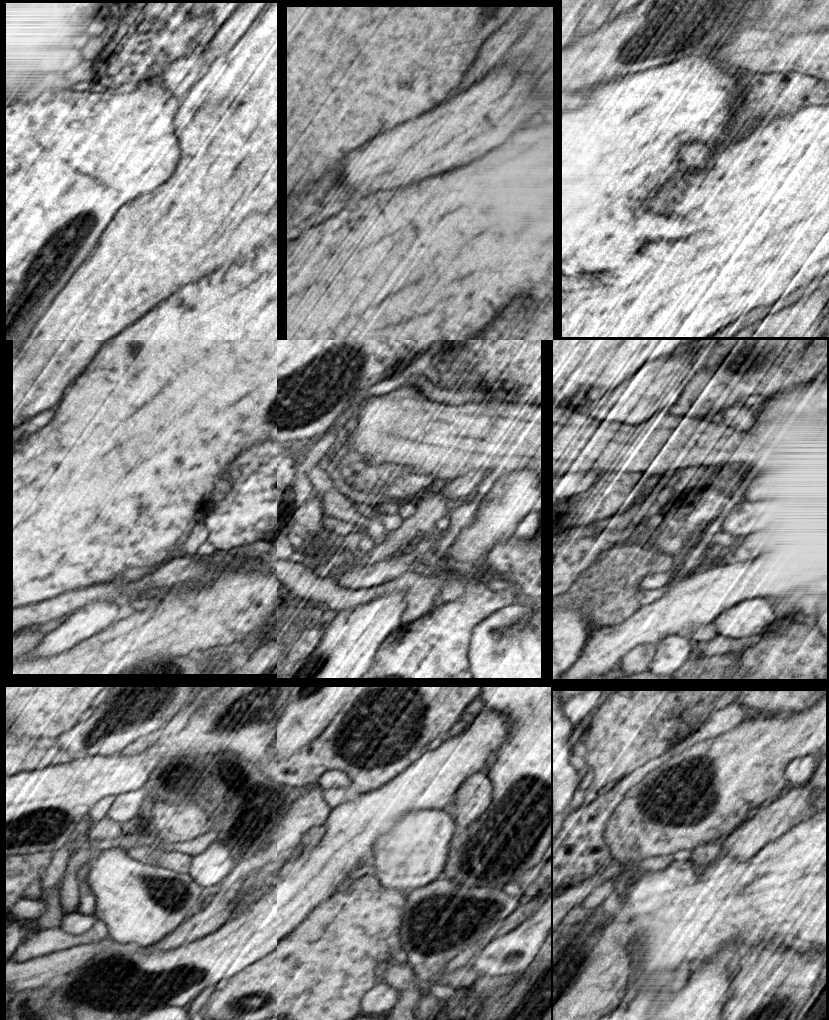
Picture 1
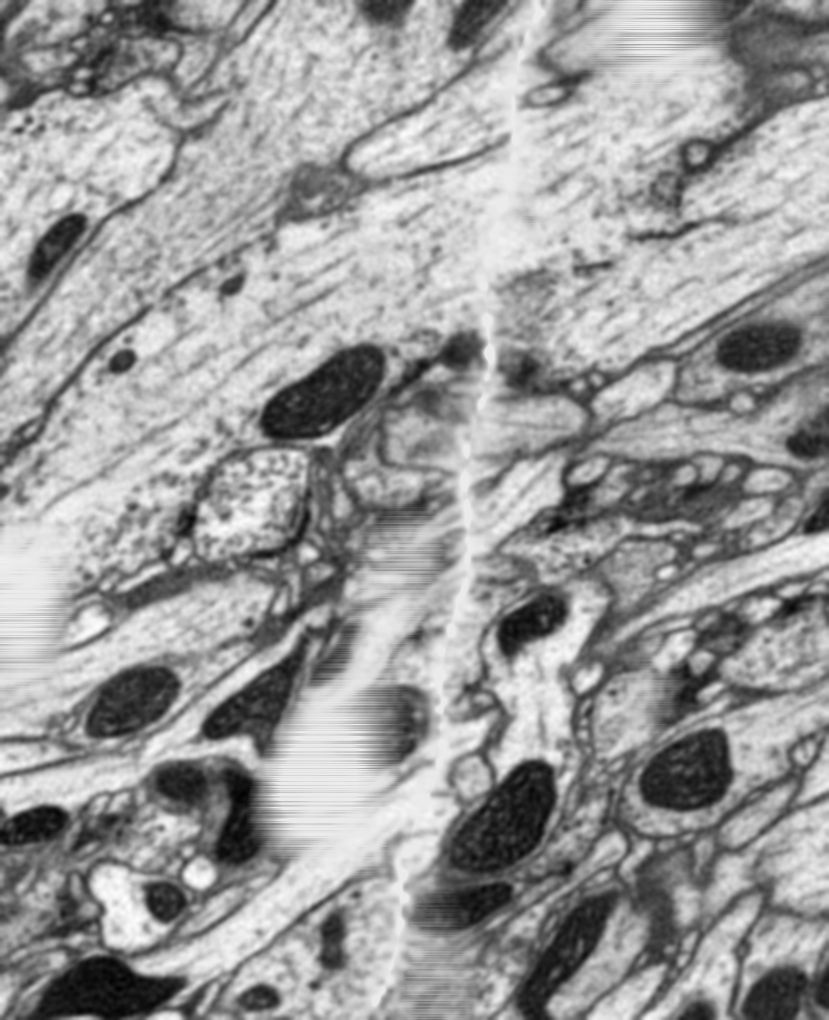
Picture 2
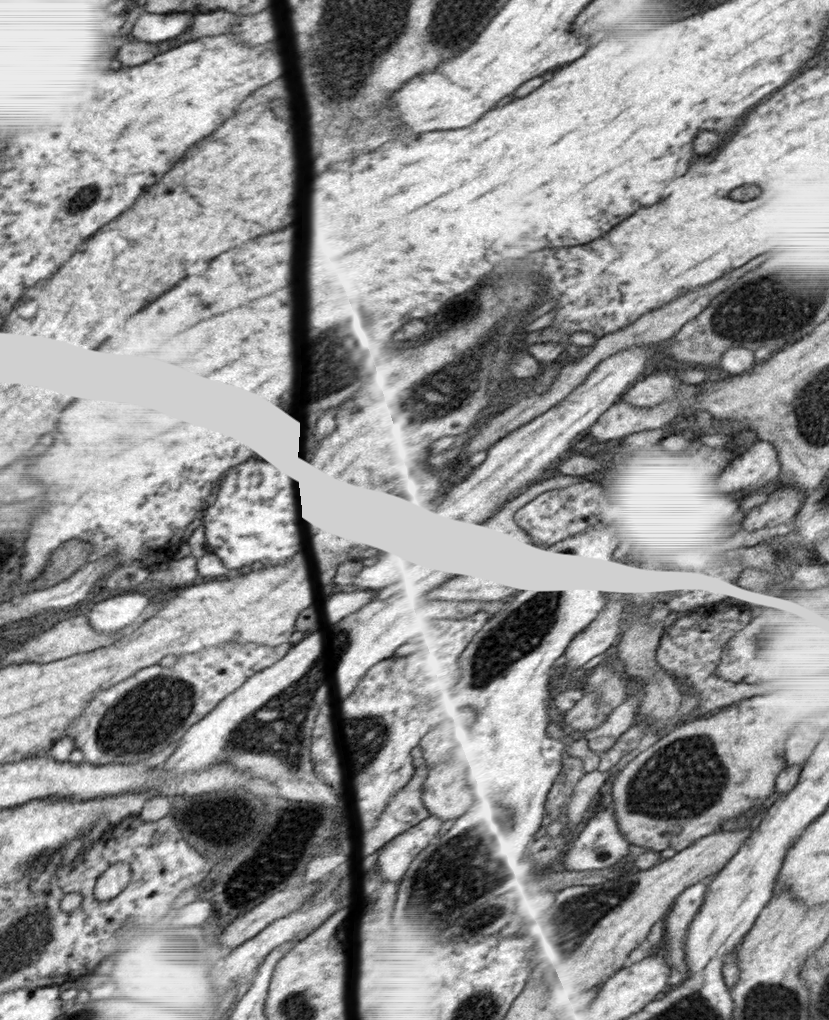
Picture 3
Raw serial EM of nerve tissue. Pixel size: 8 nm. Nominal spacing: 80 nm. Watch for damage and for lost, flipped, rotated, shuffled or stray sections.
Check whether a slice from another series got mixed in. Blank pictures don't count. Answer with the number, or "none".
none

